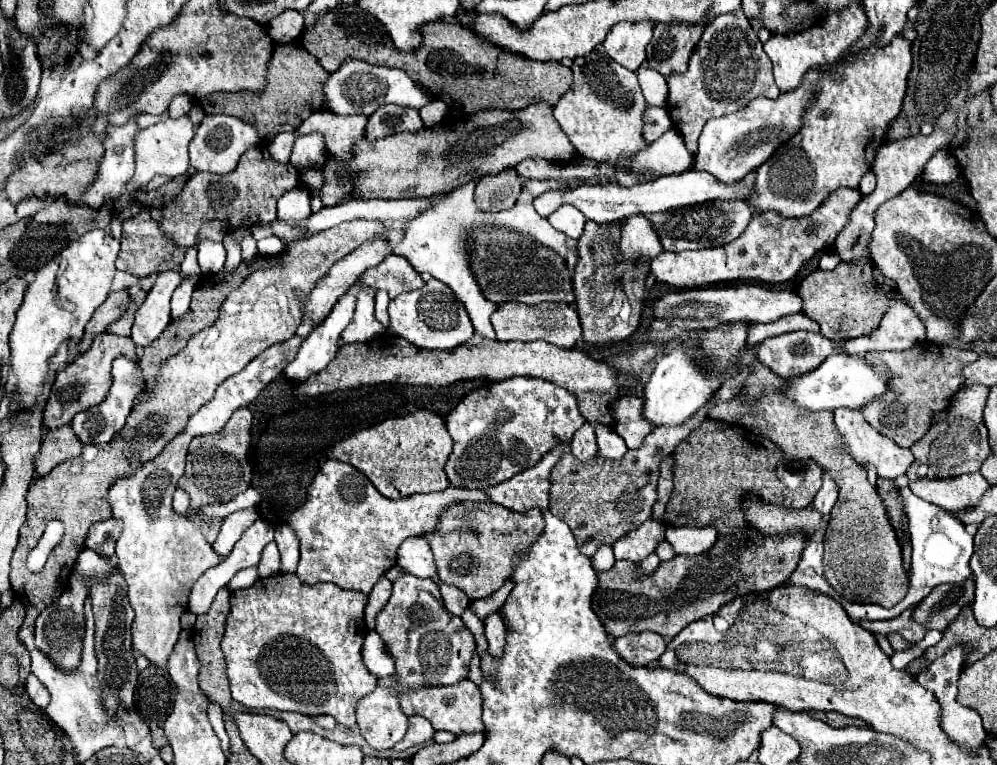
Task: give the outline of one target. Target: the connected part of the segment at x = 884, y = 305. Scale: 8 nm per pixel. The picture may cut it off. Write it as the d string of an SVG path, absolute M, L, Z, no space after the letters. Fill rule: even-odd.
M862 259L862 261L852 261L852 263L842 261L832 271L816 269L802 281L798 293L804 299L802 313L820 325L820 333L826 339L836 341L836 343L870 333L878 325L880 317L886 313L890 299L908 303L896 289L896 283L884 277L884 273L876 269L872 259Z

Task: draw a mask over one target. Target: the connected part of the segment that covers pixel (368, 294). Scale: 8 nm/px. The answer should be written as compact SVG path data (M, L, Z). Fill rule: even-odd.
M352 285L350 291L356 293L358 303L356 303L356 313L354 313L352 323L342 333L342 341L344 343L366 343L372 337L384 335L386 327L380 325L374 317L374 295L376 295L376 291L358 289L358 285Z

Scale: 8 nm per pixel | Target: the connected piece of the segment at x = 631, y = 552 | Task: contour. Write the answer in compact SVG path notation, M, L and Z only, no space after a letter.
M648 519L646 523L636 527L632 533L624 535L616 545L612 545L614 557L640 563L644 557L648 557L656 549L660 541L664 541L664 525Z

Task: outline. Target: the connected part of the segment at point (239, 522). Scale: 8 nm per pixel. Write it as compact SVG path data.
M244 509L244 511L236 511L232 513L232 517L228 517L222 527L220 527L220 533L216 537L216 541L212 543L212 549L218 557L226 557L234 543L240 539L240 535L252 525L252 521L258 519L258 513L256 509Z

